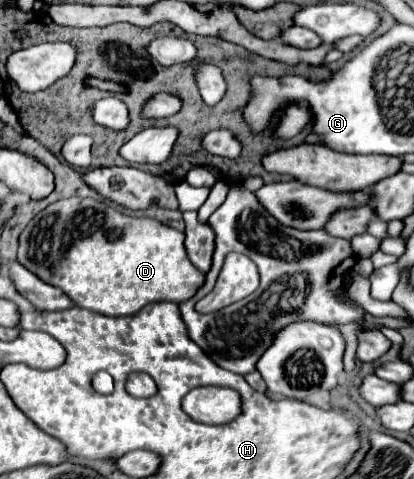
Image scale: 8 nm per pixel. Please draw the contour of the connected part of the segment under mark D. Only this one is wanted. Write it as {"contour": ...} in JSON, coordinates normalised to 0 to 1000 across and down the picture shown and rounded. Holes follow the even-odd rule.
{"contour":[[[159,413],[121,426],[87,447],[48,489],[43,547],[121,597],[145,601],[188,643],[208,643],[251,660],[314,660],[362,630],[425,630],[469,618],[493,572],[464,555],[444,522],[444,489],[396,472],[367,455],[319,455],[280,443],[256,422],[227,413]],[[116,451],[130,455],[121,476],[116,526]]]}

